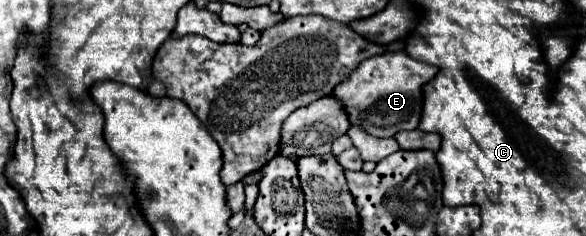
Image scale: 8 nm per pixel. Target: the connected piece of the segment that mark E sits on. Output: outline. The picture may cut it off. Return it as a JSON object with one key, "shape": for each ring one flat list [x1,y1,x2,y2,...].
{"shape":[[390,51,366,59,332,95,346,105,352,125,362,125,366,133,376,137,394,137,398,131,416,129,420,125,424,85,432,81,436,73,438,67,416,61,406,51]]}

